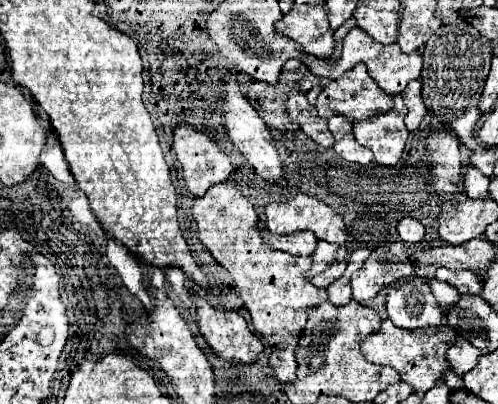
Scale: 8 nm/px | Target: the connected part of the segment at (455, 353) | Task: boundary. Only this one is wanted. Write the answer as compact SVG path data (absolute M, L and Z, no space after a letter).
M456 336L456 342L452 344L452 348L446 352L446 358L452 366L452 372L456 376L464 376L466 372L470 372L476 364L478 364L478 356L480 356L480 350L474 348L466 338L462 336Z

